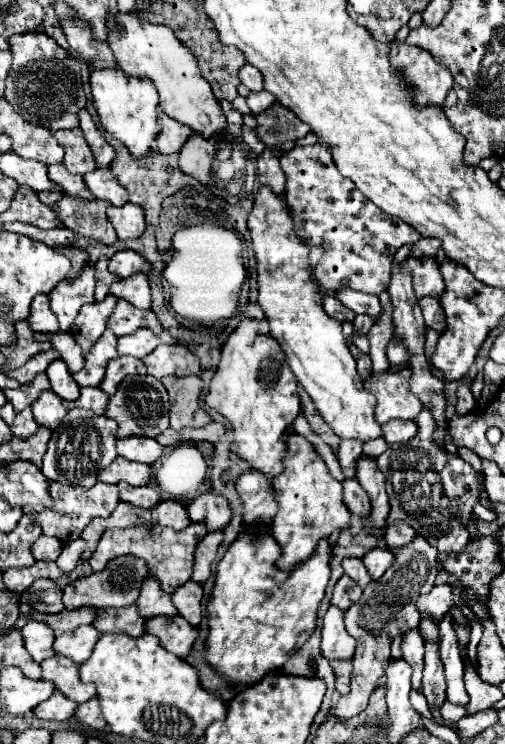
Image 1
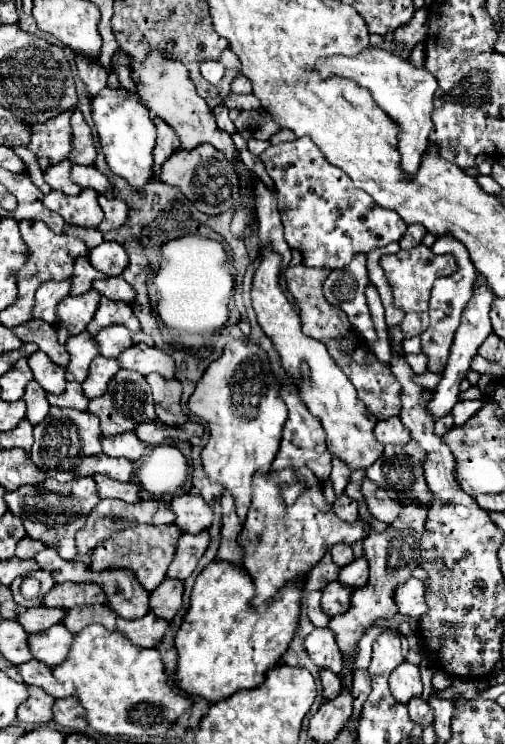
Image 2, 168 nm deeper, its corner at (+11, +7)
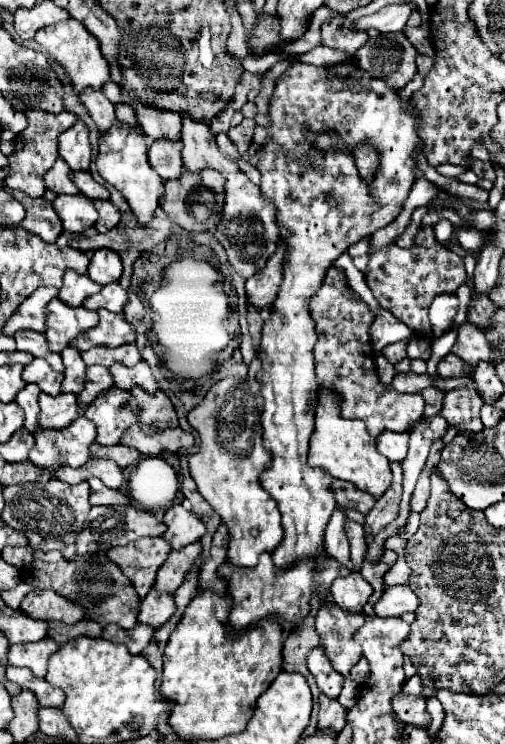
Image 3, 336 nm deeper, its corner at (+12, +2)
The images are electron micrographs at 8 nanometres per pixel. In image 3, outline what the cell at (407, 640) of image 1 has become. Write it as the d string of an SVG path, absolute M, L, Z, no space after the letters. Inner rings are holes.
M402 692L392 698L392 708L404 724L428 726L430 722L430 716L426 712L426 700L422 696L412 696L412 694Z

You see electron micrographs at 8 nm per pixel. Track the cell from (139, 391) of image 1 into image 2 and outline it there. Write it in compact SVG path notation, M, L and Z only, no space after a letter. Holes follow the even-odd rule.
M121 369L117 373L117 377L111 381L109 391L105 395L89 401L89 413L97 415L101 419L101 433L105 437L115 437L119 433L133 431L141 421L153 421L153 419L157 419L155 409L153 409L153 397L147 395L147 393L141 393L139 385L133 389L133 393L127 391L127 383L143 383L143 379L141 379L139 373L131 373L131 371Z

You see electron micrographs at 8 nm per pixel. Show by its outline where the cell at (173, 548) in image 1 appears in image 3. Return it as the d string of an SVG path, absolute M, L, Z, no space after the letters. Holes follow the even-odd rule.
M144 536L126 546L114 546L108 550L108 558L120 566L122 574L132 582L138 596L144 598L154 586L156 572L164 564L170 550L172 546L168 546L162 536Z

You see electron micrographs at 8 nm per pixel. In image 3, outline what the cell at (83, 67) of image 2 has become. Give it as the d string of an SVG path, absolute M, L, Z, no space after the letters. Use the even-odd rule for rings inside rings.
M84 90L80 94L82 104L88 108L92 120L96 122L96 126L100 128L100 132L106 132L112 124L116 124L116 116L114 116L114 106L112 102L102 94L102 90Z

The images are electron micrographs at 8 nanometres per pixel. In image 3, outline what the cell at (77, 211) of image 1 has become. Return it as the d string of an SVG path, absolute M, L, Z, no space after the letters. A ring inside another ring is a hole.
M60 194L60 196L56 196L56 200L52 204L54 204L54 210L60 216L66 232L78 234L88 228L94 228L98 214L96 214L96 208L90 198L84 198L82 194L76 194L76 196Z

